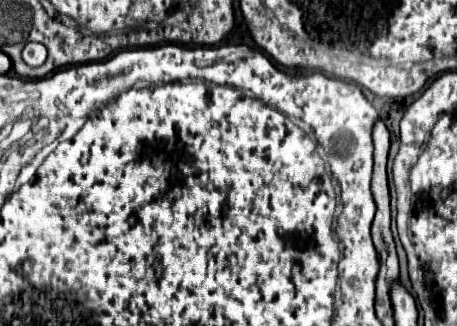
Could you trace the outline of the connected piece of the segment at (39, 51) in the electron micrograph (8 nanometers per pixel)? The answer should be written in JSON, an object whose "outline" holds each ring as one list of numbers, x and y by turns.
{"outline":[[25,43,23,47,23,61,29,67,41,67,47,59,47,49,43,43]]}

